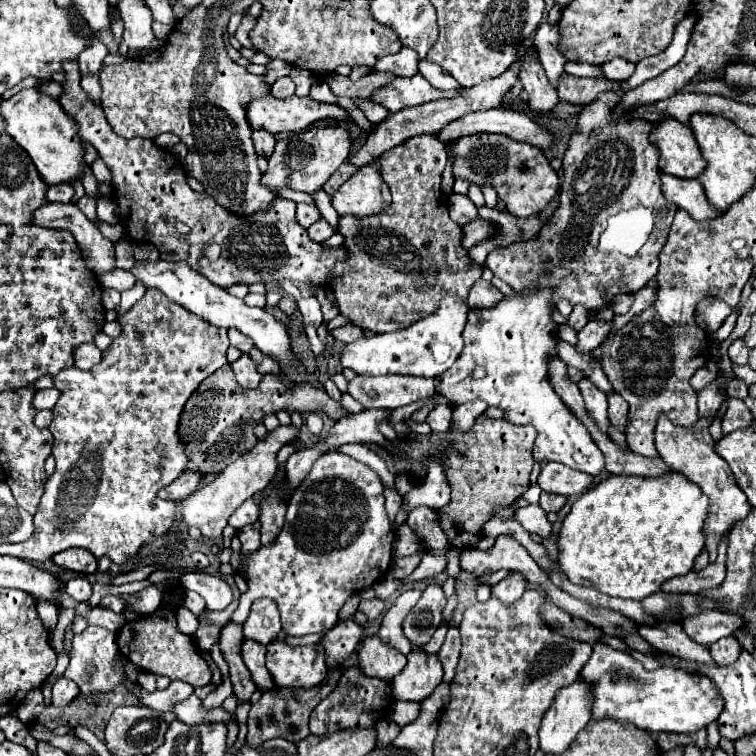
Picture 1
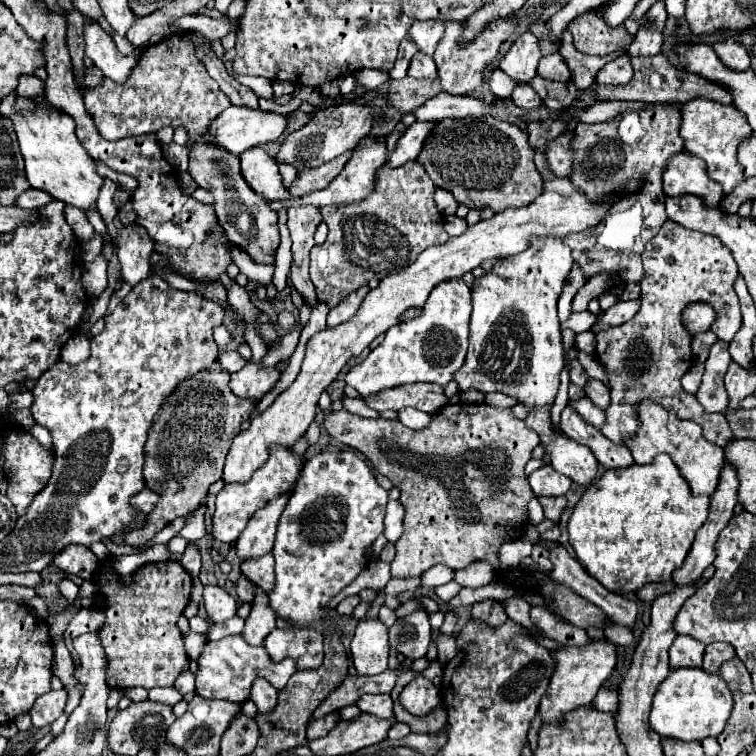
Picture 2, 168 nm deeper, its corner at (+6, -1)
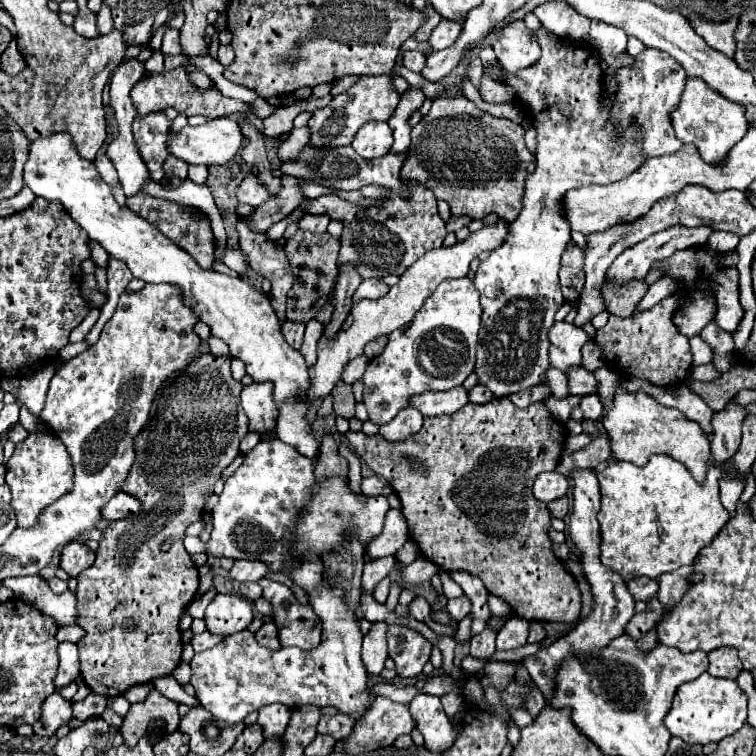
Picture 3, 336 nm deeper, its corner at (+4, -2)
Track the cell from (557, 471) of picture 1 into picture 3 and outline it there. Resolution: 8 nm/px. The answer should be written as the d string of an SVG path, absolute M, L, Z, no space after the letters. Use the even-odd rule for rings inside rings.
M556 471L552 473L540 473L534 487L532 487L532 493L538 501L542 503L550 503L554 499L560 499L568 493L568 479Z

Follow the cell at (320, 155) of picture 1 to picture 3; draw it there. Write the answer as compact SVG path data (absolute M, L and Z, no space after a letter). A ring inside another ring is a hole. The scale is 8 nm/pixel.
M390 75L358 77L356 83L350 89L336 95L324 109L318 109L318 111L312 113L312 119L308 121L308 127L312 129L310 143L316 145L316 147L350 145L356 131L364 123L368 123L368 121L388 121L390 115L394 113L398 101L400 101L400 93L396 91Z

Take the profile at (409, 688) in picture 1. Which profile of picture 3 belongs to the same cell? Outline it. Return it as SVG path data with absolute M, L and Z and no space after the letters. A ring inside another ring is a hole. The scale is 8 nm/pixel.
M420 693L410 703L410 713L416 717L418 731L424 737L424 747L432 753L444 753L456 741L456 731L452 721L442 709L442 703L434 695Z

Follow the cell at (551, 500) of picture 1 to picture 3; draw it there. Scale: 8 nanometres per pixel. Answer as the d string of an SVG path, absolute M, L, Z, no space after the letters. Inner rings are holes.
M560 497L552 503L548 503L548 509L552 513L552 517L558 517L558 519L564 519L566 513L568 513L568 497Z

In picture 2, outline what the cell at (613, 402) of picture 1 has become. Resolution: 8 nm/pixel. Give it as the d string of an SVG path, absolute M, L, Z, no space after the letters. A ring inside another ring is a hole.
M590 380L588 386L586 386L586 394L602 410L606 410L610 406L610 390L608 390L608 386L604 382Z

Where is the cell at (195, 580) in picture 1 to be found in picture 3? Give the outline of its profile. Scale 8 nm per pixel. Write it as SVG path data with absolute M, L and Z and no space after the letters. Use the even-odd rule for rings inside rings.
M218 593L216 599L208 605L204 621L210 633L228 637L248 629L248 625L254 621L254 609L252 603L240 595Z

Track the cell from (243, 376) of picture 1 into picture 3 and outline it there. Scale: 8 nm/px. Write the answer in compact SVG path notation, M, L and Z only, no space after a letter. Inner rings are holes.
M252 383L242 389L242 407L248 415L248 431L266 435L276 427L278 409L272 399L272 383Z

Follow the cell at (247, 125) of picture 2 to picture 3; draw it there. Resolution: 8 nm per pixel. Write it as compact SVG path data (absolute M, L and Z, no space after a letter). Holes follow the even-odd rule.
M220 117L220 119L212 119L200 127L182 127L180 131L170 131L168 133L168 139L166 139L166 147L168 147L168 153L186 161L188 165L224 165L228 163L242 147L242 141L244 141L244 135L238 127L236 121L228 119L228 117Z

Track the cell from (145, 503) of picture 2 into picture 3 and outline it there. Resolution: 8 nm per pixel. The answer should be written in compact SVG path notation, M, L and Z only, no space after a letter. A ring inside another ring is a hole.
M120 491L120 493L116 493L116 497L112 497L112 501L108 501L108 505L104 505L100 515L106 521L116 521L116 519L132 517L138 511L140 511L140 501L136 501L134 497Z

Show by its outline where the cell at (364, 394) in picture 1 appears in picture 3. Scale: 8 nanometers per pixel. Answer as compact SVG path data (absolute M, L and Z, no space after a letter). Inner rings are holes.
M464 387L412 397L412 407L416 407L422 415L442 415L442 413L450 415L460 411L466 403L468 403L468 391Z

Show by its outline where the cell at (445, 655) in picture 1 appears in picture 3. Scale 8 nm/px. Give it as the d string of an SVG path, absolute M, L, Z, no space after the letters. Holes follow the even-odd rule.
M466 595L462 597L456 597L456 599L448 599L448 605L446 605L446 611L456 619L456 621L462 621L472 609L472 603Z

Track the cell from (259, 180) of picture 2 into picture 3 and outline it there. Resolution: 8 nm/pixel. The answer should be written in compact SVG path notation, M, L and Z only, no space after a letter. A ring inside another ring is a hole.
M248 175L248 177L240 183L236 197L238 197L238 203L246 203L246 205L252 205L252 207L258 207L258 205L262 205L270 195L268 195L268 191L258 183L256 175Z

